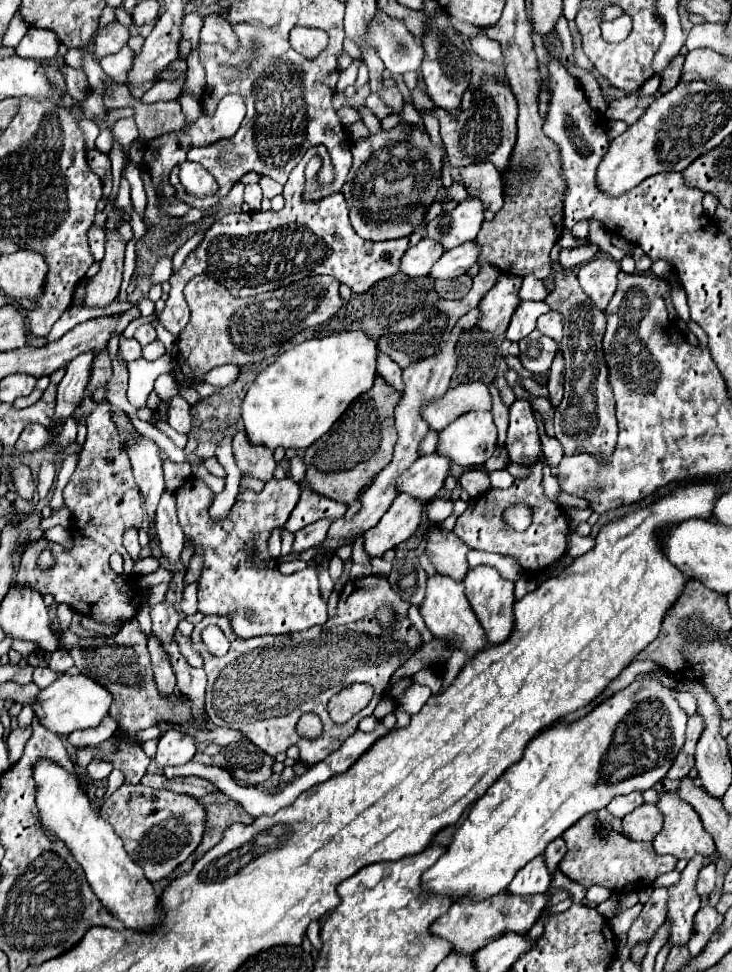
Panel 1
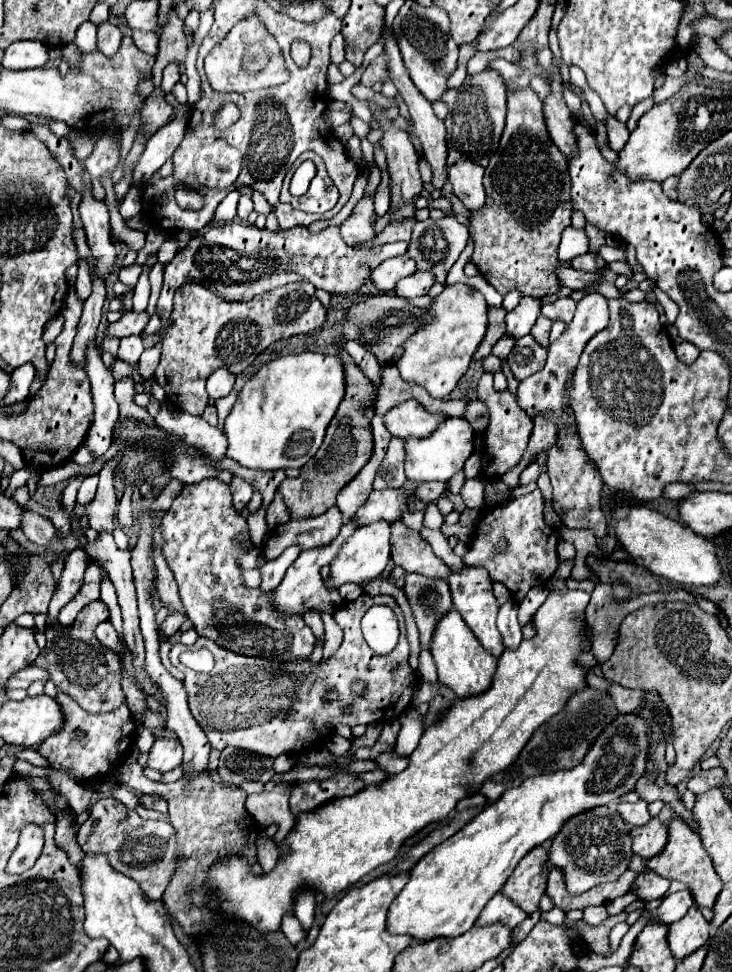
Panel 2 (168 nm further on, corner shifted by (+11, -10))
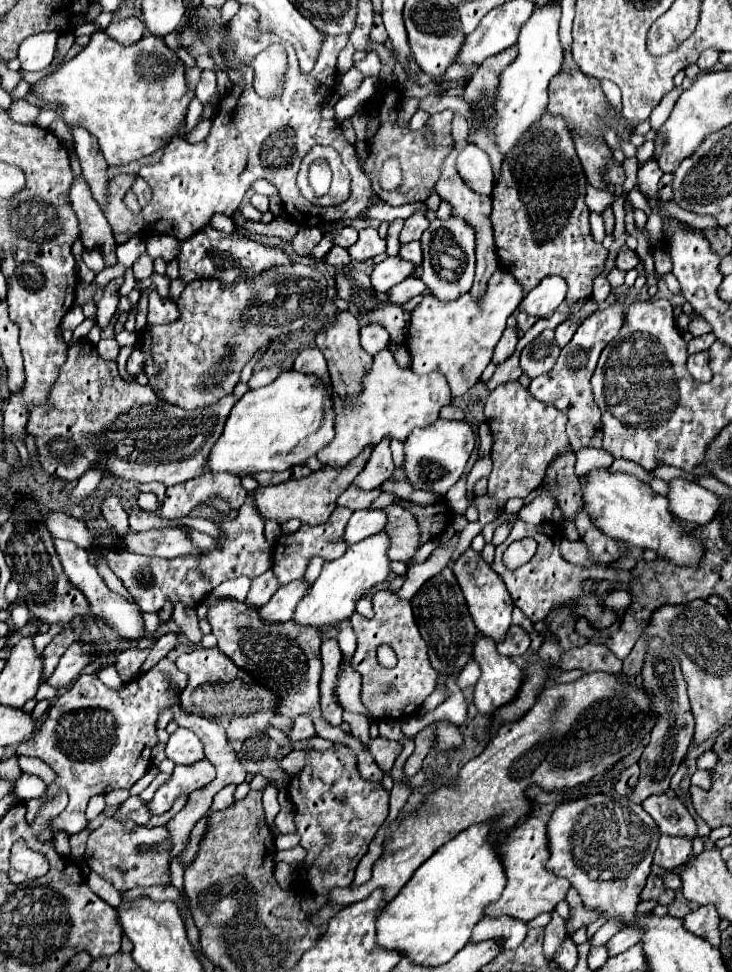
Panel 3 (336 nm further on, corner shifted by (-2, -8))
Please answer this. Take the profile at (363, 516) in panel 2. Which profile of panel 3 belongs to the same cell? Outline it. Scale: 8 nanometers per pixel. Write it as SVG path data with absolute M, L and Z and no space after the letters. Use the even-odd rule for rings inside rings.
M363 509L363 511L353 511L347 529L345 529L345 541L351 545L355 541L361 541L369 535L375 535L383 531L387 525L385 509Z

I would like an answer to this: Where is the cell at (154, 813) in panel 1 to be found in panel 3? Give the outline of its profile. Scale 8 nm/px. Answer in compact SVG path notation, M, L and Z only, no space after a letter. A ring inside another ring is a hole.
M111 815L105 817L101 827L97 827L87 841L85 863L99 873L103 879L111 881L117 891L127 891L133 887L151 887L151 885L169 885L169 863L171 863L173 841L167 827L145 827L135 821L121 821Z

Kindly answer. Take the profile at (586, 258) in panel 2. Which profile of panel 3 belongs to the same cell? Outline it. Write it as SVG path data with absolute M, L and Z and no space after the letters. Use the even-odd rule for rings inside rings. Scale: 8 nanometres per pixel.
M623 245L623 247L619 249L617 257L615 257L615 267L617 267L617 269L623 269L623 271L629 271L629 269L633 269L637 263L639 263L639 257L635 255L635 251L629 251L627 245Z

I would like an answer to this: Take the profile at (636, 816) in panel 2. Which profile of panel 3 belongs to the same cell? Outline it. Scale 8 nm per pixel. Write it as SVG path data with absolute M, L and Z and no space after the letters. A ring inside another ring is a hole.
M653 795L647 797L641 805L655 819L661 833L677 837L695 837L695 821L677 797L671 799L667 795Z

